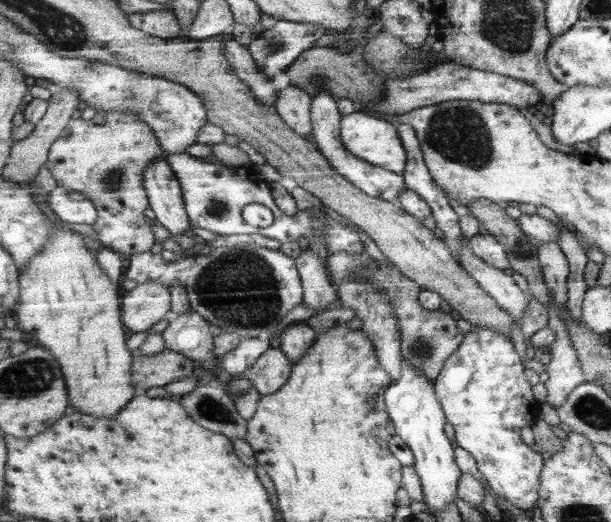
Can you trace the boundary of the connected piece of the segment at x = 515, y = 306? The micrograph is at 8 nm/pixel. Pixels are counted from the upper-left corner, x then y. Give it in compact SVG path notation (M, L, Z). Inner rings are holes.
M462 235L462 250L458 255L466 271L500 304L500 307L519 321L529 304L530 293L522 291L511 274L508 275L506 271L472 254L470 239L464 235Z

